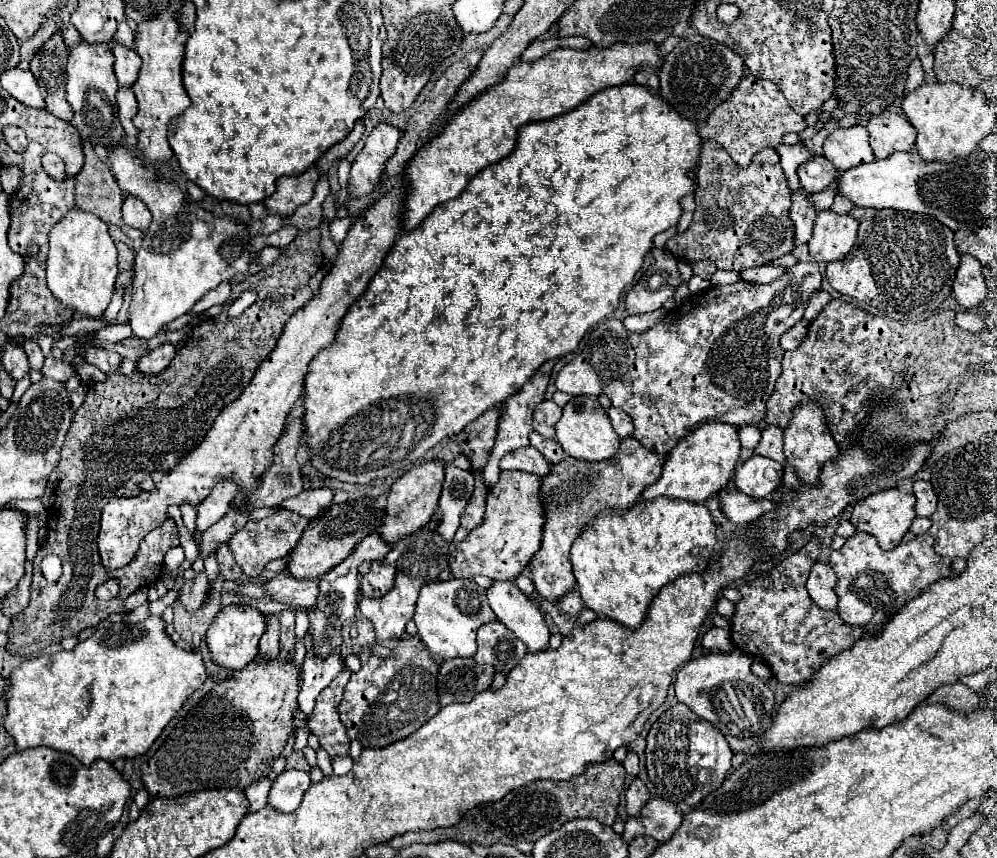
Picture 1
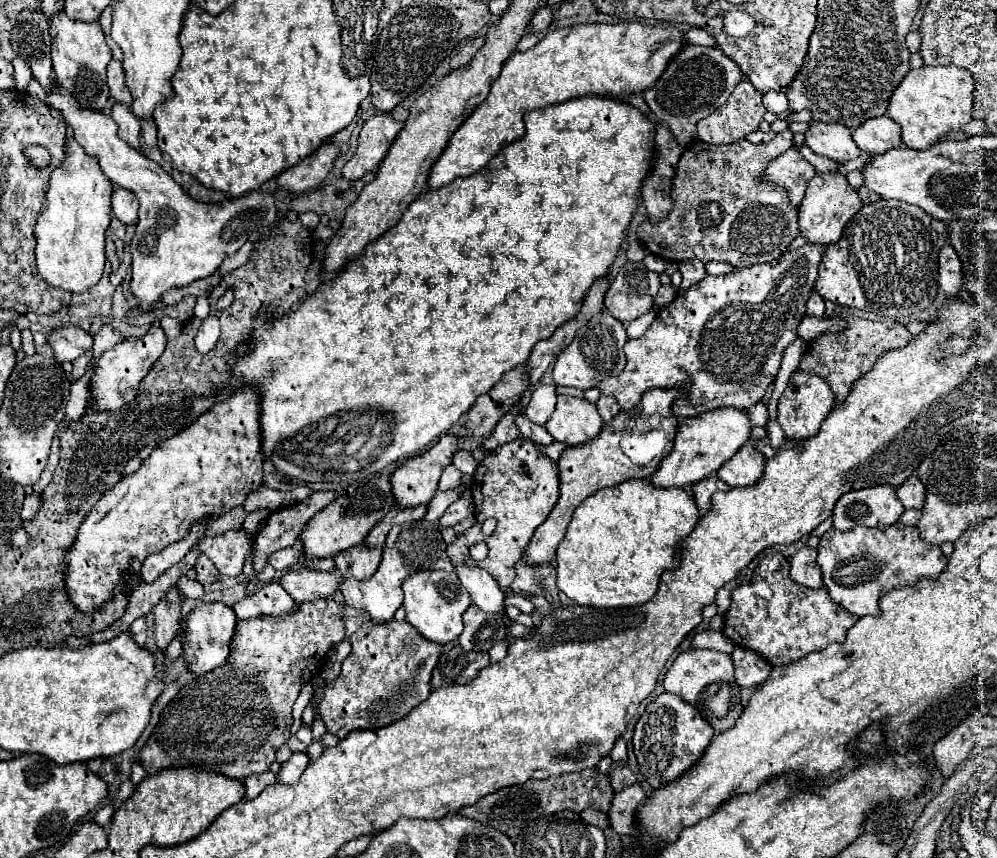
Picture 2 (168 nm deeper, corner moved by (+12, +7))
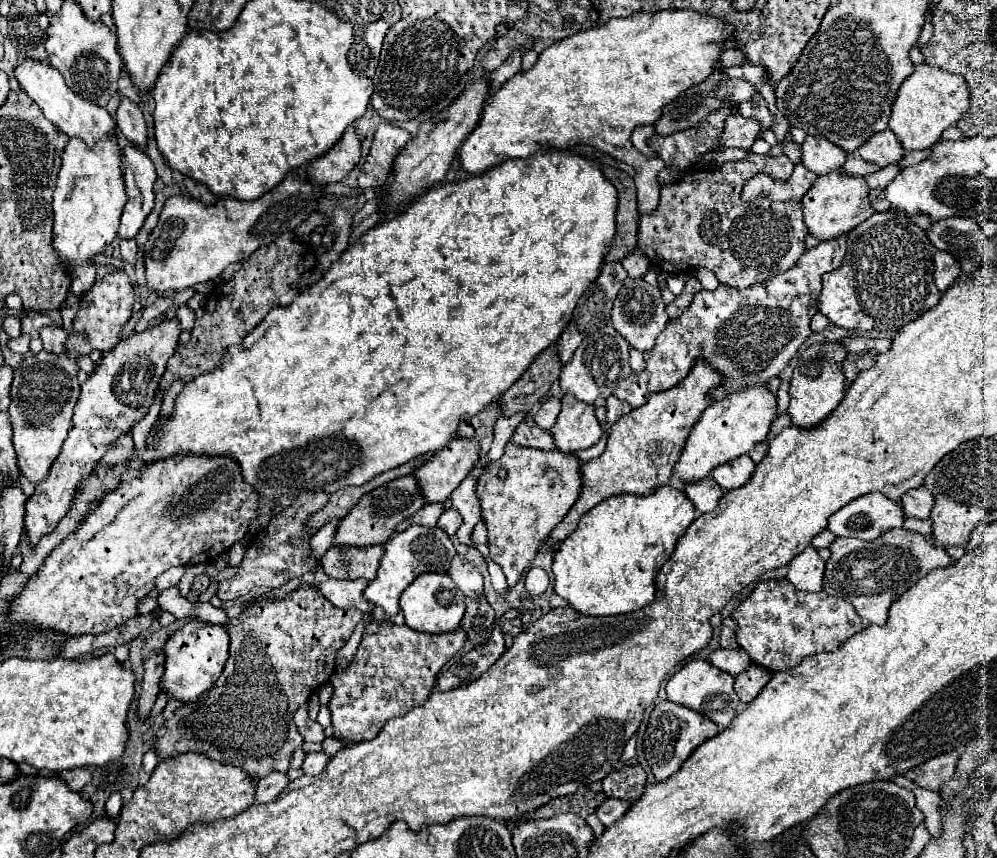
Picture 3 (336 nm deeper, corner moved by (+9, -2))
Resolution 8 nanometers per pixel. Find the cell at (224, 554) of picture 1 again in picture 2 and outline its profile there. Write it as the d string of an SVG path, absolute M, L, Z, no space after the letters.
M200 553L200 557L196 559L196 579L202 583L202 585L208 585L208 583L214 583L220 575L220 571L214 567L212 561L208 561L208 557L204 557L204 553Z

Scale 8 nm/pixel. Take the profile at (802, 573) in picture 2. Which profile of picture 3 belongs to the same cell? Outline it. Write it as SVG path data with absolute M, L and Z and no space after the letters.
M807 546L801 554L797 554L787 566L787 580L807 592L821 592L823 588L823 572L825 562L817 554L813 546Z

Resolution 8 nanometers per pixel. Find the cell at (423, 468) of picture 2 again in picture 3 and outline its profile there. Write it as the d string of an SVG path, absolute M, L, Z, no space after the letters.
M453 438L433 456L433 462L415 470L415 478L427 502L445 502L479 462L479 452L479 440Z

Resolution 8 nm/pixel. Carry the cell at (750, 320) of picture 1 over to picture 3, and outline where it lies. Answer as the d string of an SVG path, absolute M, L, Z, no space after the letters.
M841 234L805 250L791 270L747 290L731 290L731 286L719 286L713 292L701 290L679 318L667 322L655 348L643 354L647 362L645 370L631 372L617 384L613 394L633 408L641 408L653 392L663 392L679 384L679 378L689 374L697 358L705 358L723 374L725 382L721 390L727 394L747 386L767 384L787 368L789 360L811 334L809 322L817 312L821 276L839 268L845 254L847 234Z

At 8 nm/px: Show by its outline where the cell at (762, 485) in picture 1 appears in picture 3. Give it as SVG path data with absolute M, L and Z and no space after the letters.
M745 454L745 456L731 460L731 462L717 466L711 472L711 478L721 486L721 490L727 492L727 490L743 486L751 478L753 470L755 470L755 462Z

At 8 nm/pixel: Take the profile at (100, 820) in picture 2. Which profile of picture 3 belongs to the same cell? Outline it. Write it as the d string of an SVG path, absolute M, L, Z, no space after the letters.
M119 792L111 794L111 796L109 796L109 800L107 800L107 814L109 814L111 818L117 818L117 816L119 816L119 812L121 812L121 806L123 806L121 794L119 794Z

